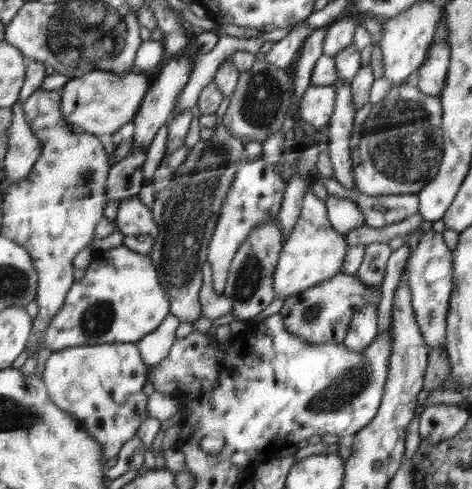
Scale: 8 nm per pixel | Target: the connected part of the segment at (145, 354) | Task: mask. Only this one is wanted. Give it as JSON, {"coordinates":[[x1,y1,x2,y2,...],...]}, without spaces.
{"coordinates":[[168,313,168,316,164,318,154,332,143,336,135,343,146,363,148,375,151,368,163,361,169,353,173,342,177,339,175,333,179,323,180,320,177,316]]}

